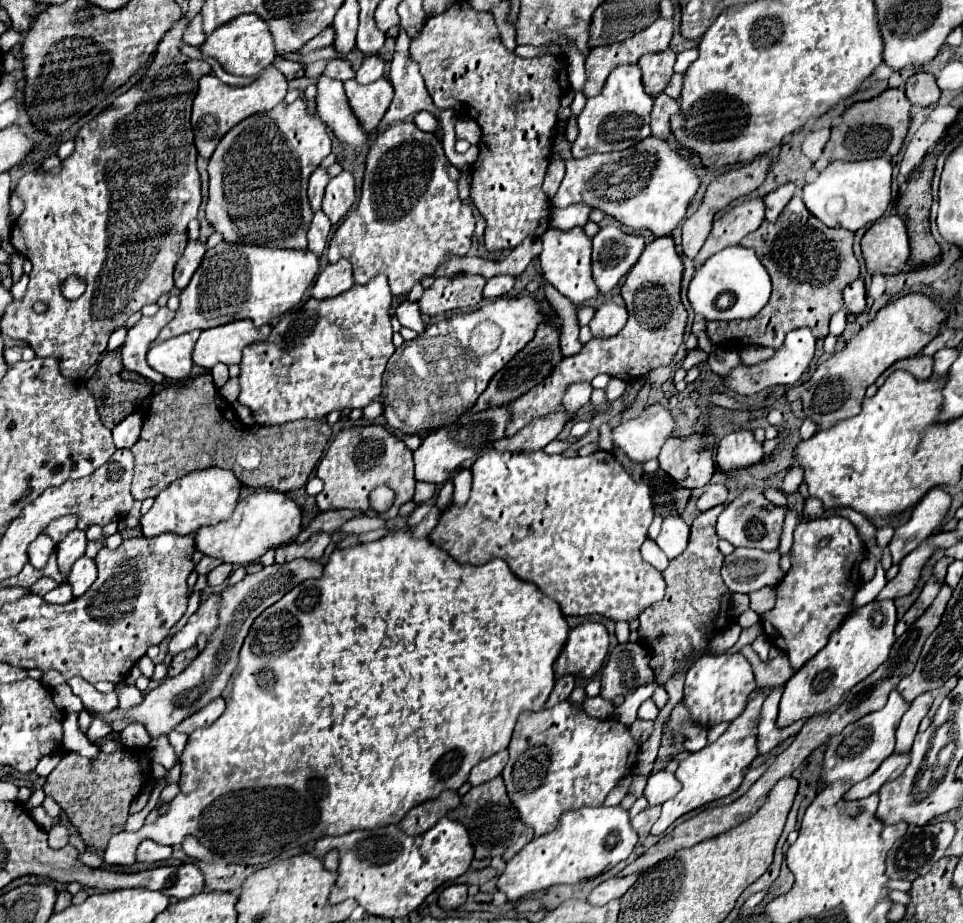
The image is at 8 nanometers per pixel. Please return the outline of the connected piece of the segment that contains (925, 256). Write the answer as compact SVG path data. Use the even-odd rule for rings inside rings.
M927 154L925 160L911 172L909 182L907 182L907 190L899 196L897 200L897 212L899 216L905 220L907 230L909 230L909 244L911 244L911 264L921 266L921 264L929 264L935 256L939 256L941 248L939 244L933 240L931 232L929 232L929 210L931 210L931 180L933 180L933 170L935 170L935 162L937 156L935 154Z

